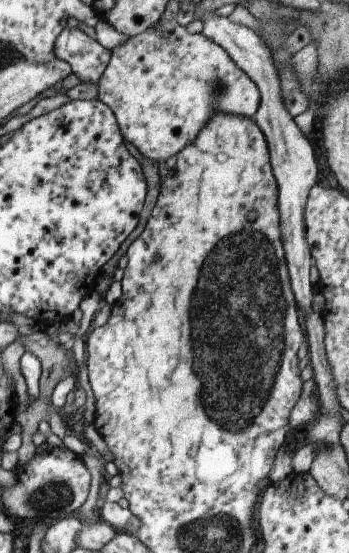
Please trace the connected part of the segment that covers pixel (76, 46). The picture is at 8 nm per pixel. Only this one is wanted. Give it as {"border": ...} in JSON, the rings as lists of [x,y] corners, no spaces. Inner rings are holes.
{"border":[[[64,26],[54,42],[56,58],[67,61],[80,81],[98,83],[110,58],[111,49],[106,49],[97,39],[88,36],[78,27]]]}

